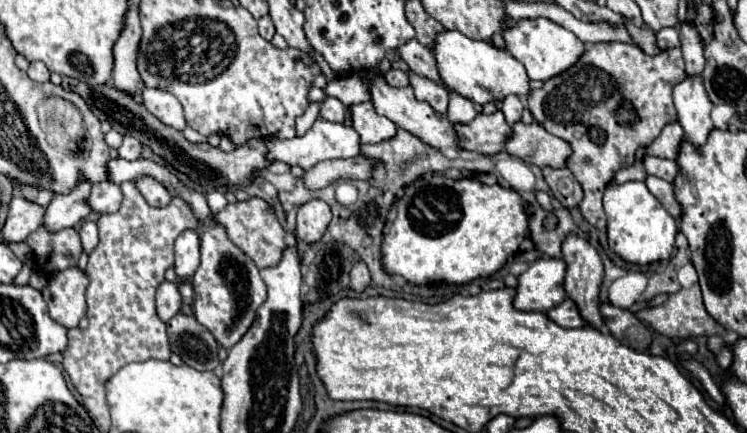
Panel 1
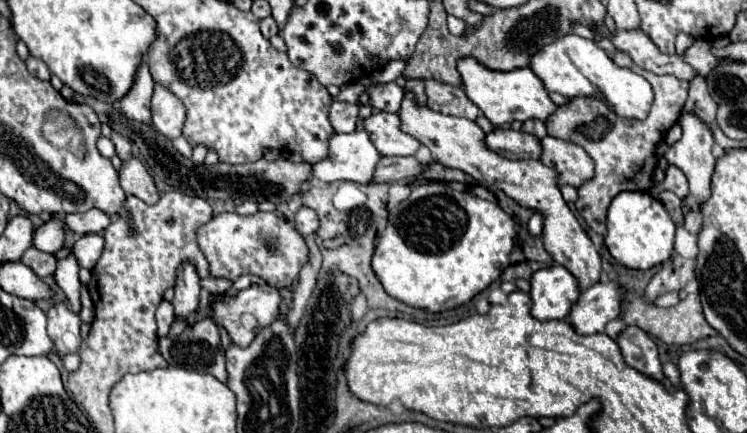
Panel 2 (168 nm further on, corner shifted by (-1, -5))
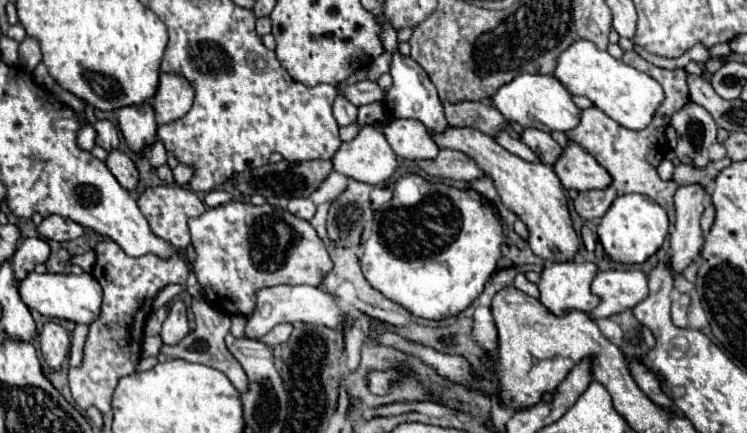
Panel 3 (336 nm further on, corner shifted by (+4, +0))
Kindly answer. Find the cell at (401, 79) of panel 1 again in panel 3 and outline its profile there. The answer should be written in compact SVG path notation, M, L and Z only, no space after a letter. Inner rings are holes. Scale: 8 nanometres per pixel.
M363 80L363 82L357 82L357 84L349 84L343 90L343 96L355 106L365 106L365 104L371 104L371 102L377 102L377 100L385 98L383 90L373 80Z

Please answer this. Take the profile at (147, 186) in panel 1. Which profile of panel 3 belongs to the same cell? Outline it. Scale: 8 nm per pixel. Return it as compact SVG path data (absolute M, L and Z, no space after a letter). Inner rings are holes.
M111 150L107 160L105 160L107 168L111 170L111 174L117 178L117 182L125 188L125 190L135 190L137 182L139 182L139 172L135 168L135 164L119 150Z

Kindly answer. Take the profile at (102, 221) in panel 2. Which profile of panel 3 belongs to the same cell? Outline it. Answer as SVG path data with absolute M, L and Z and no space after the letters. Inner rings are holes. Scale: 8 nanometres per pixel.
M47 216L43 218L43 222L37 226L37 232L41 238L45 240L55 240L55 242L65 242L65 240L73 240L79 238L85 228L79 226L77 222L71 222L69 218L63 216Z

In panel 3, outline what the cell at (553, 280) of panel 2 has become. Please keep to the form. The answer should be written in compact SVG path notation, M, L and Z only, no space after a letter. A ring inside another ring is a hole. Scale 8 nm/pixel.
M549 262L545 270L541 272L539 292L541 292L541 304L549 308L553 314L565 314L567 310L581 310L591 312L601 300L591 292L591 282L597 274L597 266L593 262Z

